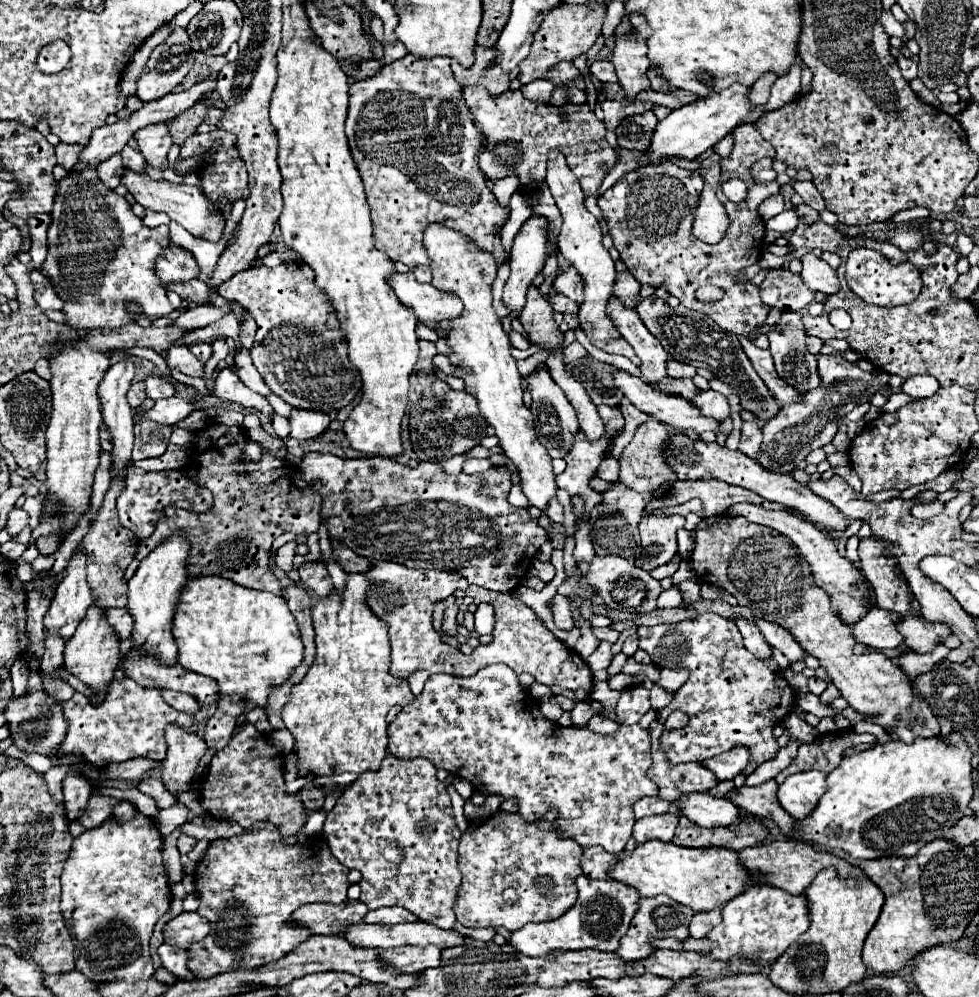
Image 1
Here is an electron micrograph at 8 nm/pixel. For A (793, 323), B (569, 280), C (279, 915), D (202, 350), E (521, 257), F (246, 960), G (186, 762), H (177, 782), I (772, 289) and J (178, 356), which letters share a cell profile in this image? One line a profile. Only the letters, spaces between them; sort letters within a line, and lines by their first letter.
A
B
C F
D
E
G H
I
J

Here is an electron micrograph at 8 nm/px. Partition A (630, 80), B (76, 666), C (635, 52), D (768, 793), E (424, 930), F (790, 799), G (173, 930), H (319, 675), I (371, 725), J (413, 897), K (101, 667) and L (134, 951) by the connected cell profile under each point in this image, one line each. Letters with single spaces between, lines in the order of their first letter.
A C
B K
D
E
F
G
H I
J
L

